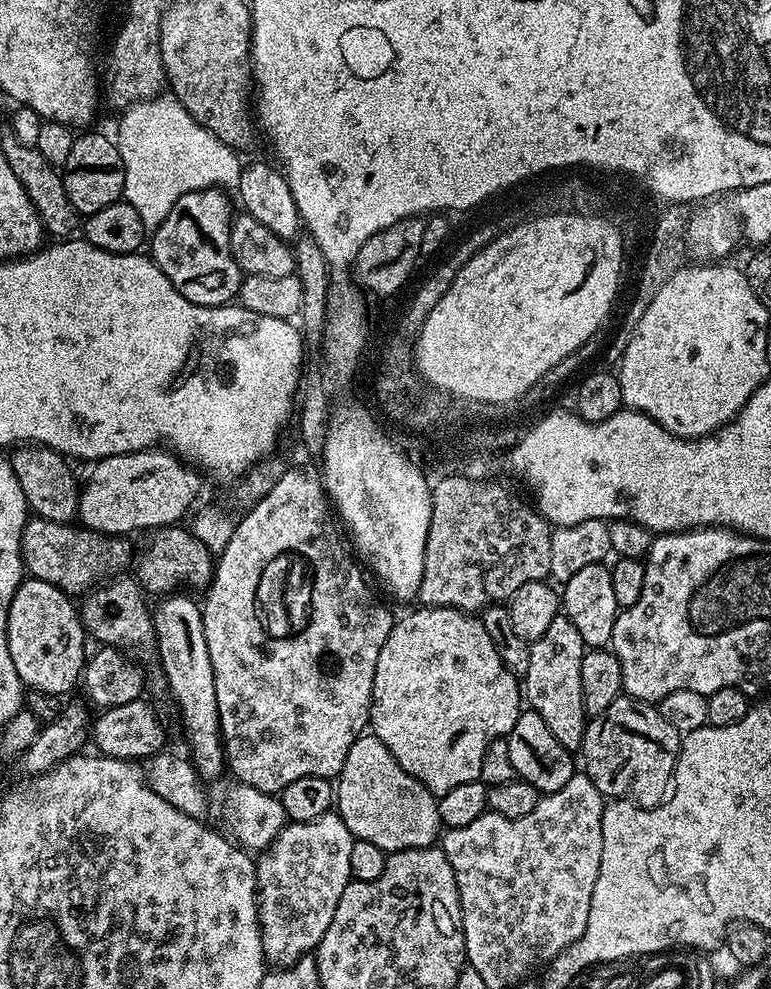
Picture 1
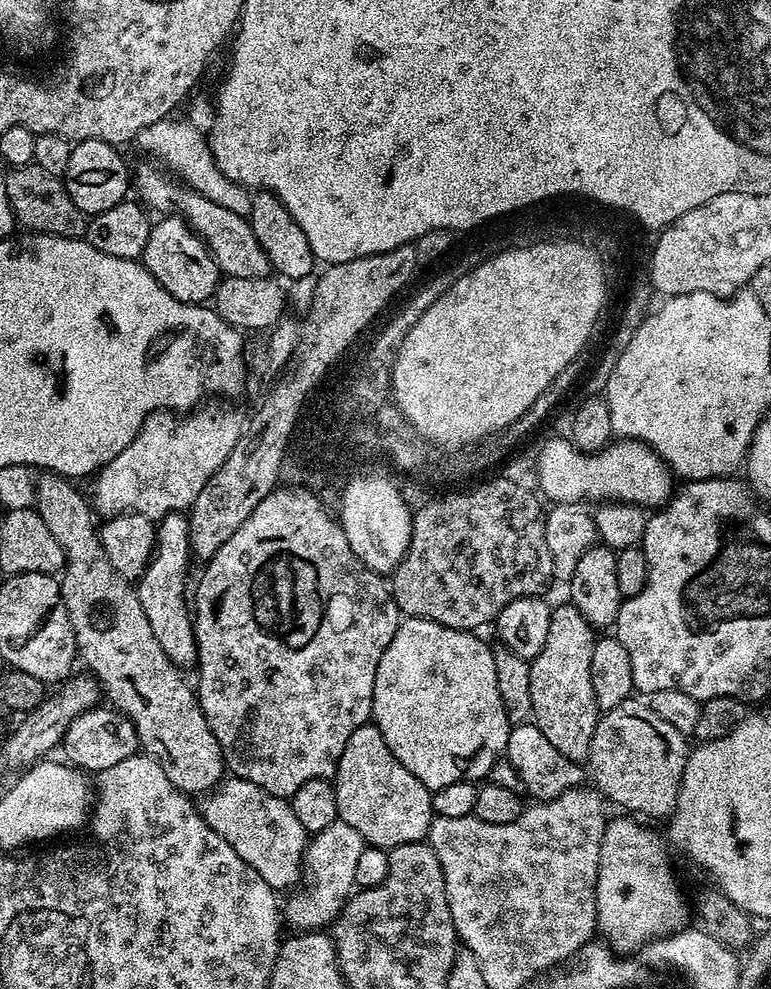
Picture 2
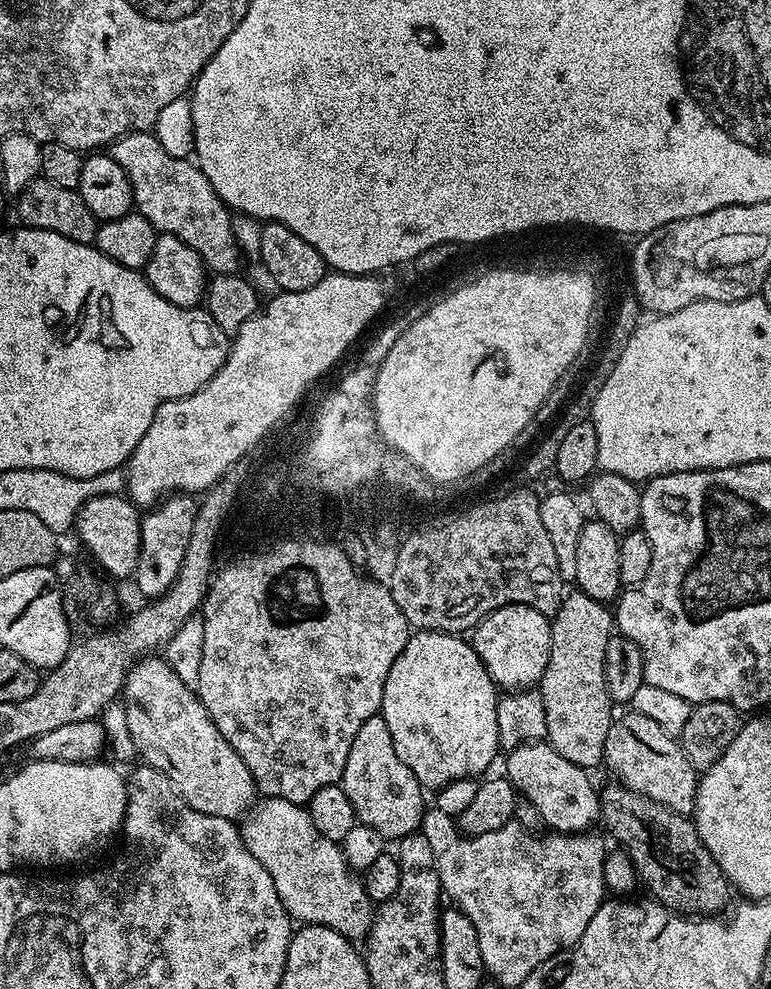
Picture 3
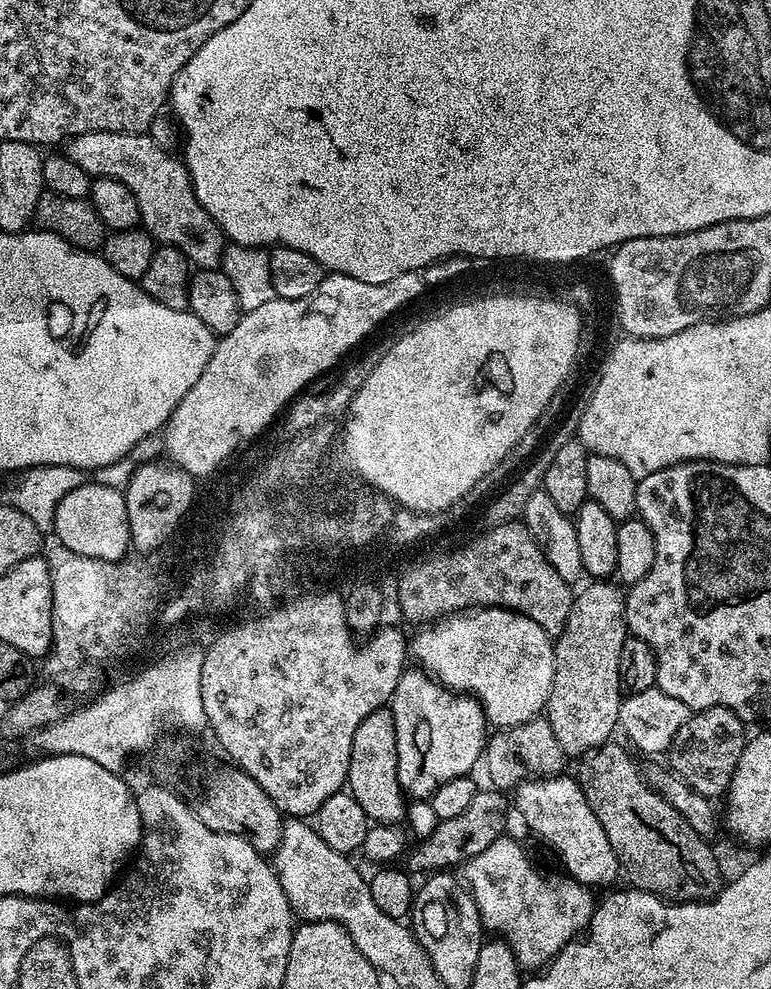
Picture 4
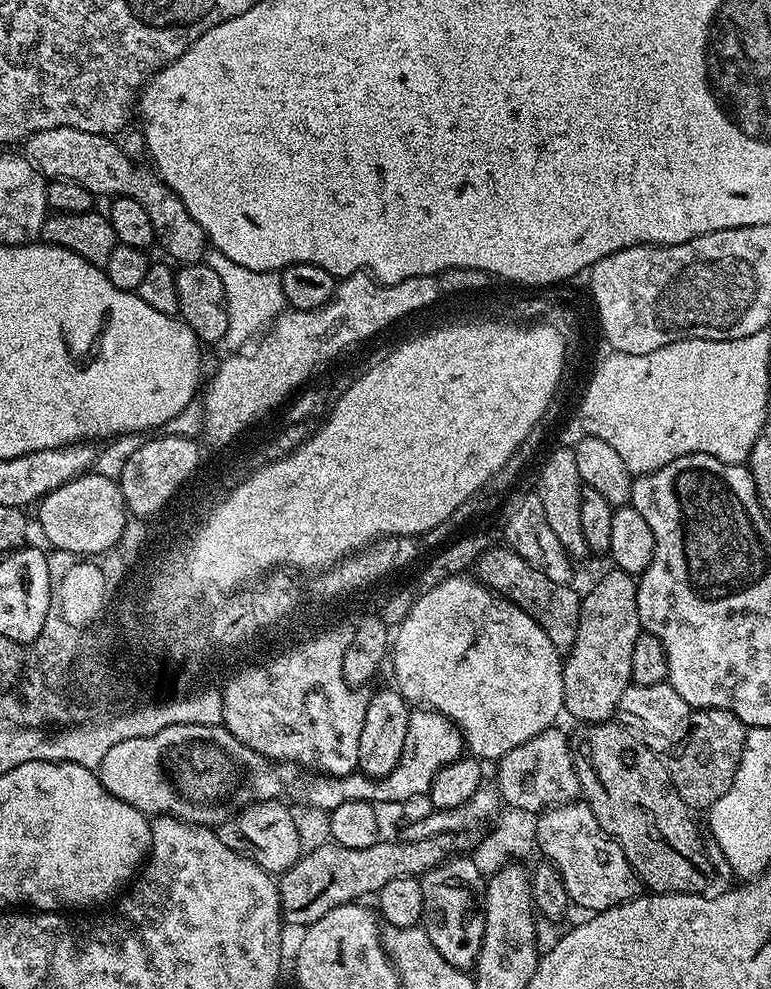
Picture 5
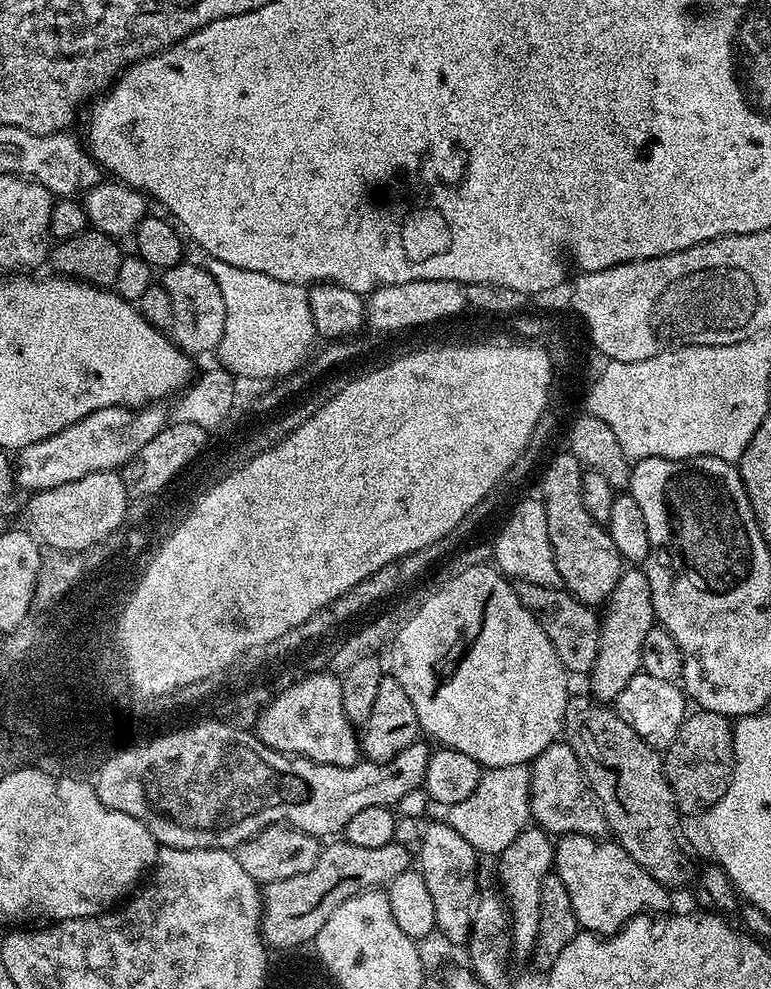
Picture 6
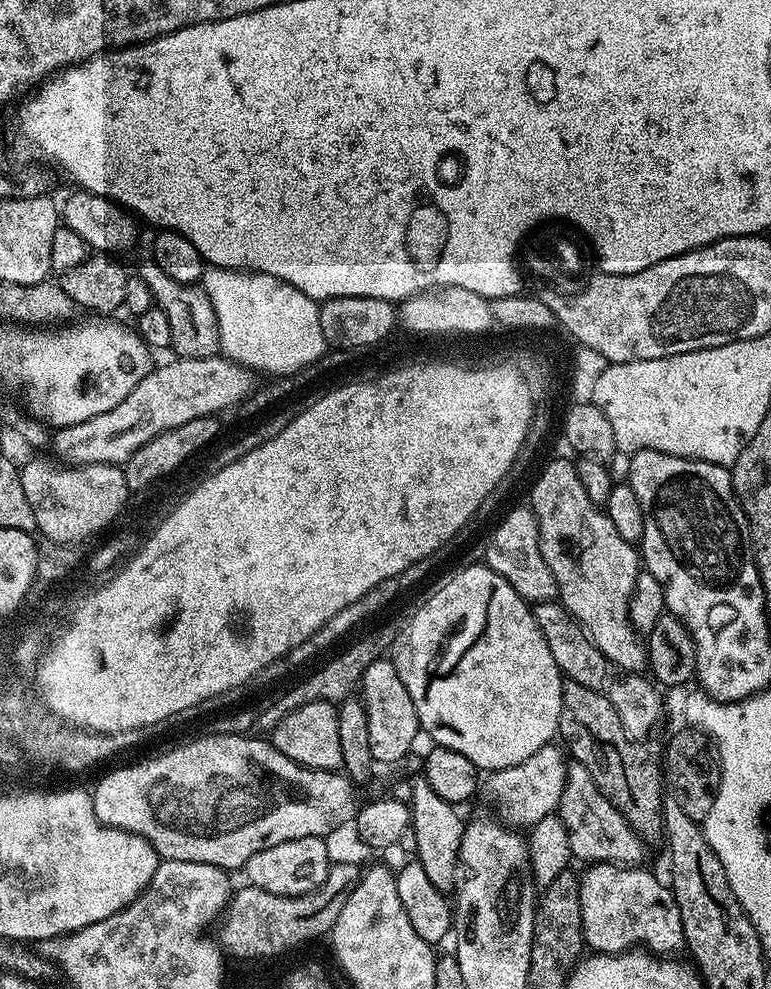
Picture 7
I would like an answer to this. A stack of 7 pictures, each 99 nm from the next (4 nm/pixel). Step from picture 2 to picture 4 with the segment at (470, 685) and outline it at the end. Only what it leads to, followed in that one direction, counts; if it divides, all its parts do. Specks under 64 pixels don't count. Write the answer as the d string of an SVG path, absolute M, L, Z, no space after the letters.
M406 670L402 678L398 678L398 686L394 686L390 701L398 754L398 782L405 797L413 801L428 800L436 788L450 782L450 778L469 775L473 771L471 768L481 763L486 737L490 732L490 725L484 719L484 707L475 696L445 688L427 672L415 671Z

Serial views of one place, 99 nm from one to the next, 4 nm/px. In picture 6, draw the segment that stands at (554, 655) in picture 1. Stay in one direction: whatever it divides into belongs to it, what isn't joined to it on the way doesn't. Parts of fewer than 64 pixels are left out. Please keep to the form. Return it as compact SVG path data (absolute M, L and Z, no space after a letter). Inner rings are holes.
M628 566L621 572L614 590L603 601L600 622L598 654L587 677L591 695L601 702L615 701L616 695L641 671L642 641L656 624L654 602L650 594L647 571L640 566ZM604 608L604 612L603 612Z

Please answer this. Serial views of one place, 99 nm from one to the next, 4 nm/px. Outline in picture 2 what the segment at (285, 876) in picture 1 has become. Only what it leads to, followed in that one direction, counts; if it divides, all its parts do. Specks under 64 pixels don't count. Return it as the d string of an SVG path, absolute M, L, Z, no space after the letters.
M339 819L307 841L302 875L304 889L293 891L293 896L282 904L282 916L287 927L289 924L297 933L314 932L329 927L335 921L355 889L355 867L367 846L354 826Z

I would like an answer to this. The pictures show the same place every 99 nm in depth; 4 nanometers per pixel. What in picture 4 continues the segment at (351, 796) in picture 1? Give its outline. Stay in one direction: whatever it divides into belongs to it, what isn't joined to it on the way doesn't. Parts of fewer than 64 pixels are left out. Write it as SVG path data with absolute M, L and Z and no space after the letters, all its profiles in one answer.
M387 707L374 710L362 718L362 726L354 730L354 746L350 746L347 791L366 810L369 821L377 825L395 825L406 816L406 797L398 782L398 754L394 718Z

